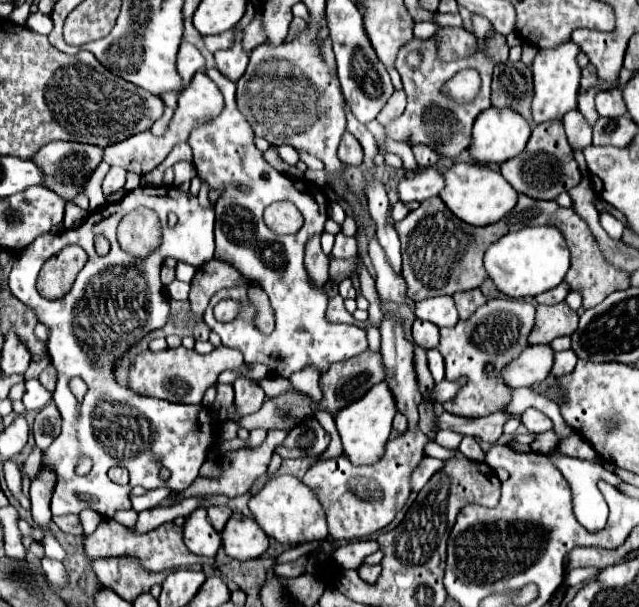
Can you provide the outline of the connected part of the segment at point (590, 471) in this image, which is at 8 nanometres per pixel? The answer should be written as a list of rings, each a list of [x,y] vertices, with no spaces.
[[[551,451],[547,457],[559,467],[559,471],[565,475],[573,489],[573,512],[581,525],[590,531],[598,531],[605,527],[608,519],[609,509],[604,497],[599,492],[597,481],[605,480],[613,486],[618,487],[622,479],[614,472],[606,470],[599,461],[585,461],[585,459],[575,459],[569,455],[563,455],[561,451]]]

